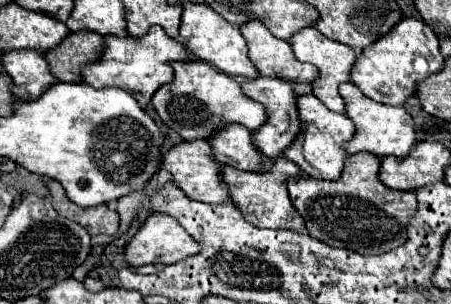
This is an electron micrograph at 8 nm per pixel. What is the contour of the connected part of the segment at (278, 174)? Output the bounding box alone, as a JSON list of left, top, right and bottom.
[221,156,305,232]

